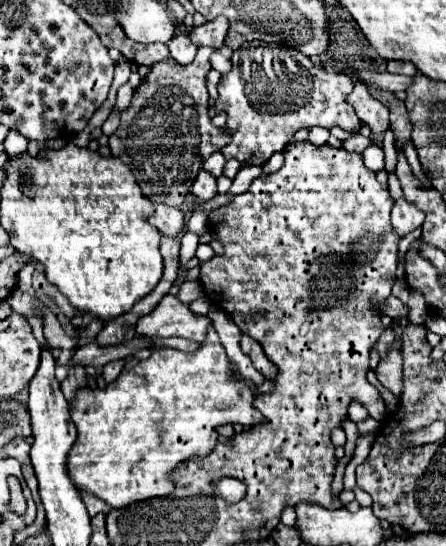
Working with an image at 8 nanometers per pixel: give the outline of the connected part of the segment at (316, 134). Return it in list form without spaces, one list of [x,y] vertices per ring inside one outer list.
[[[312,128],[312,130],[310,130],[310,136],[308,136],[308,140],[310,140],[312,144],[316,144],[316,146],[326,144],[328,138],[330,138],[330,130],[324,130],[324,128]]]

